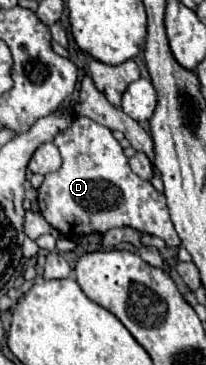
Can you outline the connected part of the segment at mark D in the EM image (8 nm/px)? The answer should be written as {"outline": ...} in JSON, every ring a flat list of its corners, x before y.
{"outline":[[78,116,66,132,54,138,54,144,62,154,62,166,44,178,38,188,38,206,40,214,60,234,82,238,88,234,106,234,112,228,134,228,162,238,168,248,180,246,164,194,158,194,152,184,130,170,122,146,106,126]]}

